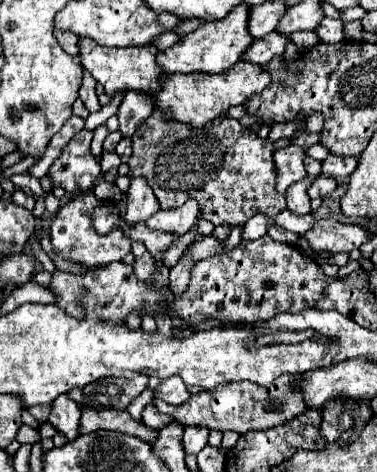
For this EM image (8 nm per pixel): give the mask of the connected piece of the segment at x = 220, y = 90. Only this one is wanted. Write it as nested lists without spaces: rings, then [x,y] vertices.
[[[242,62],[230,72],[222,74],[208,74],[208,72],[194,72],[194,74],[168,74],[166,80],[162,82],[162,90],[154,94],[154,102],[166,118],[174,118],[178,122],[202,128],[210,120],[216,120],[220,116],[228,114],[230,106],[244,104],[248,98],[260,94],[264,88],[268,88],[272,82],[272,76],[268,70],[264,70],[258,64],[252,62]]]

